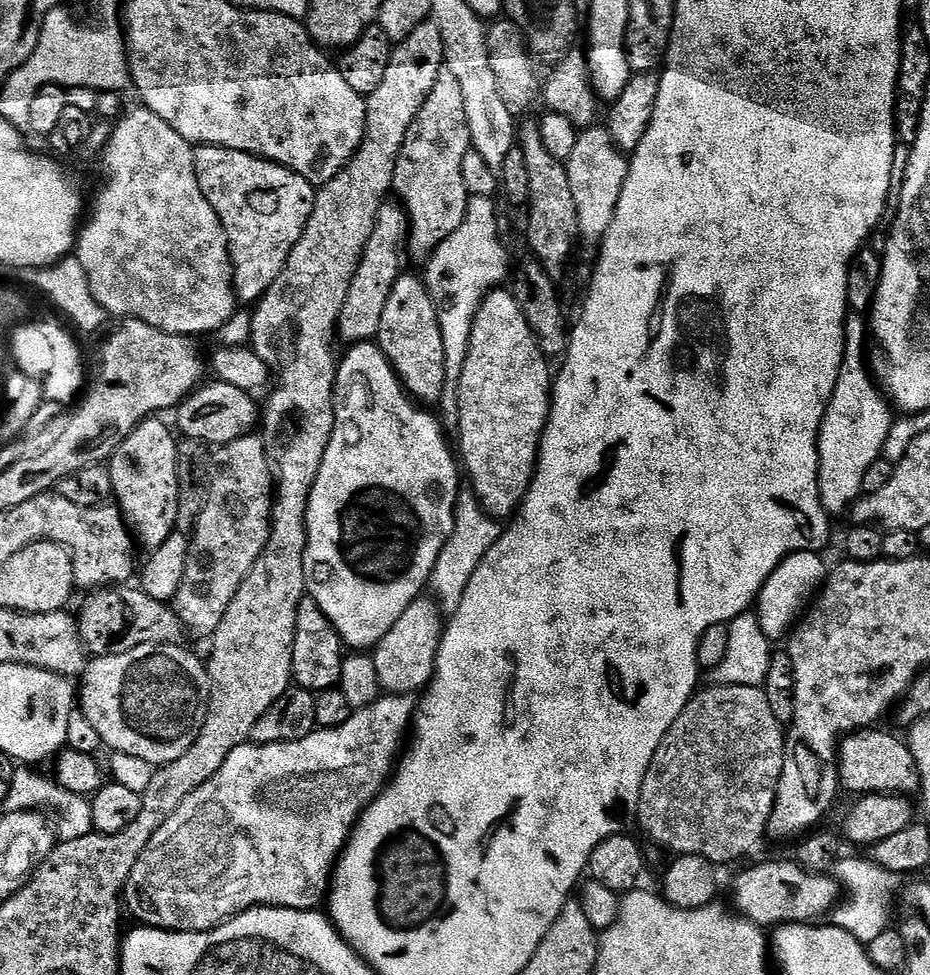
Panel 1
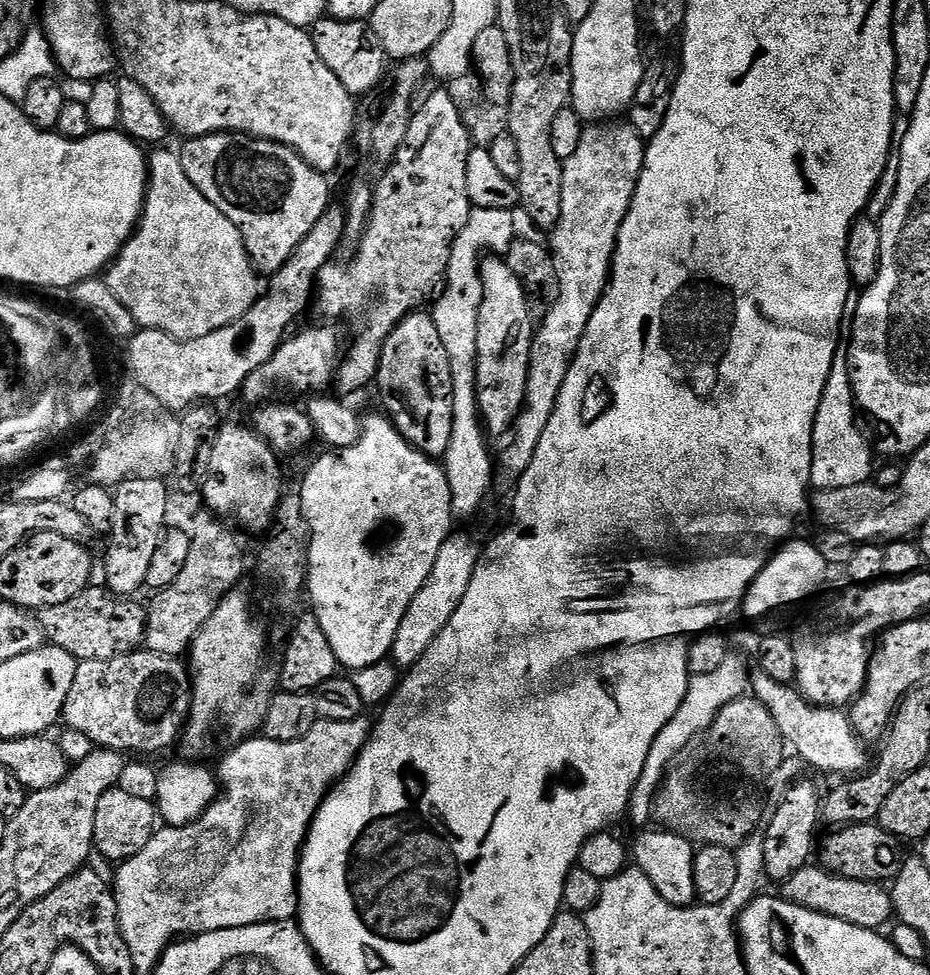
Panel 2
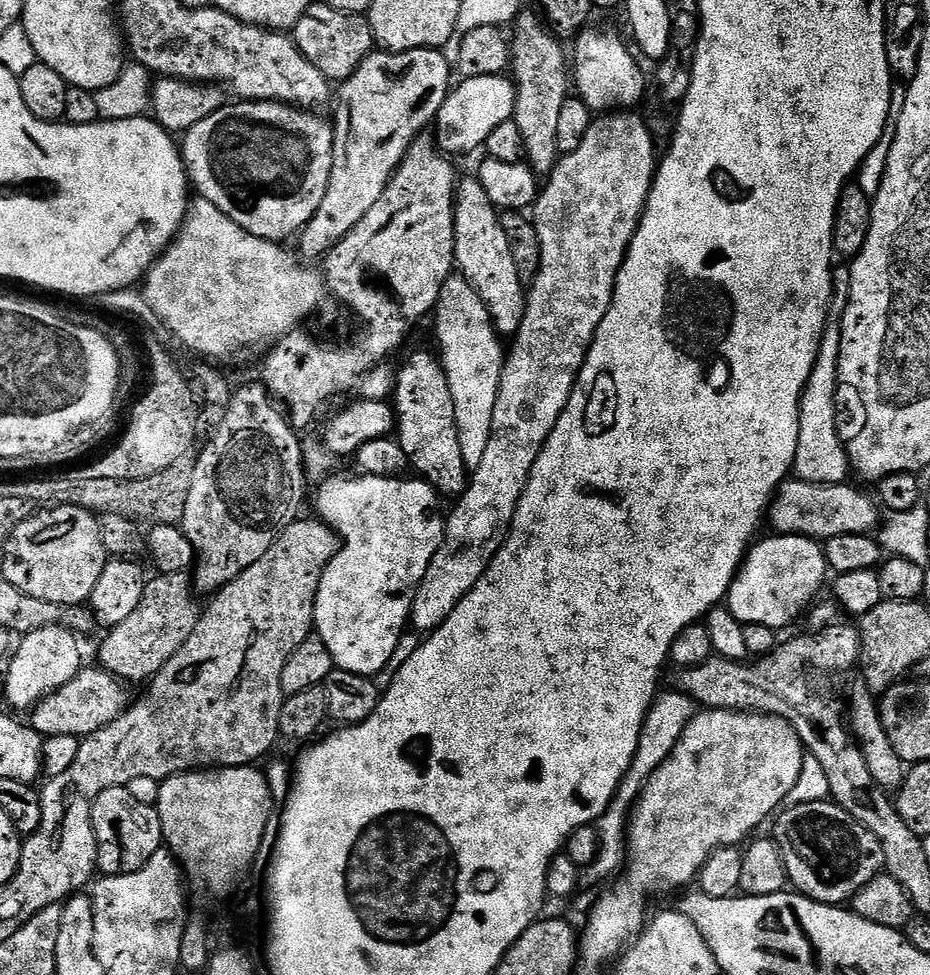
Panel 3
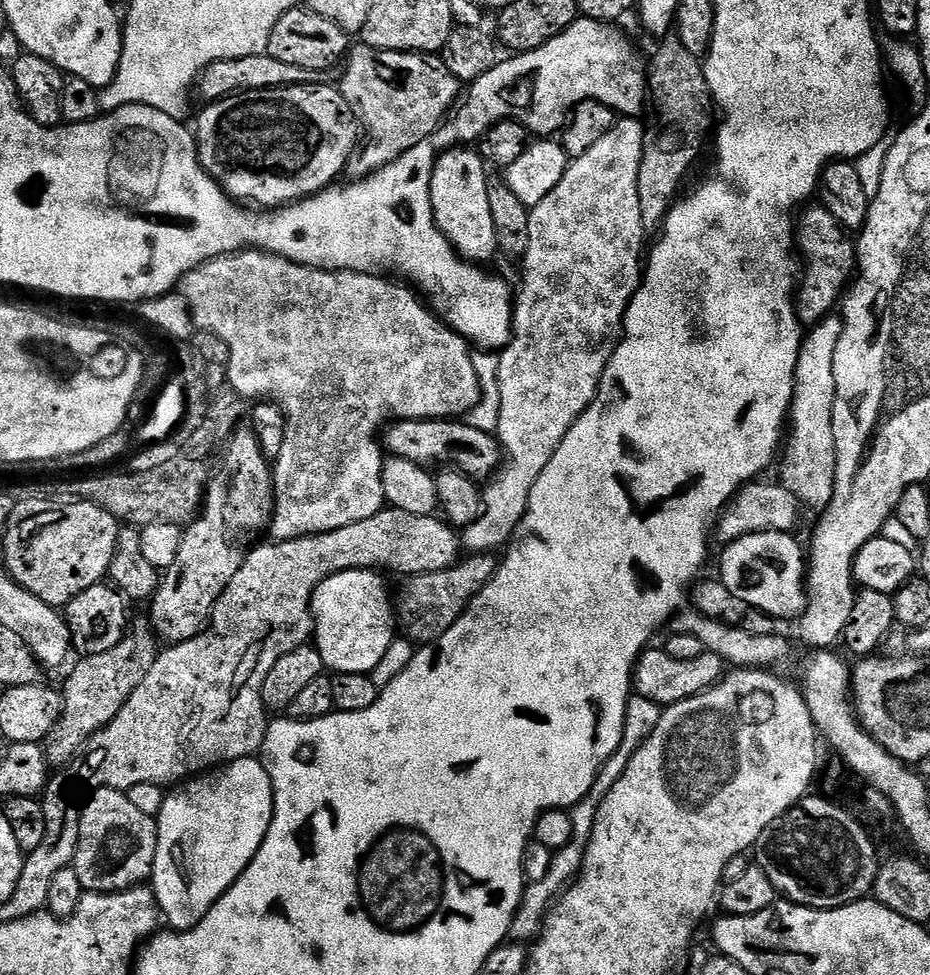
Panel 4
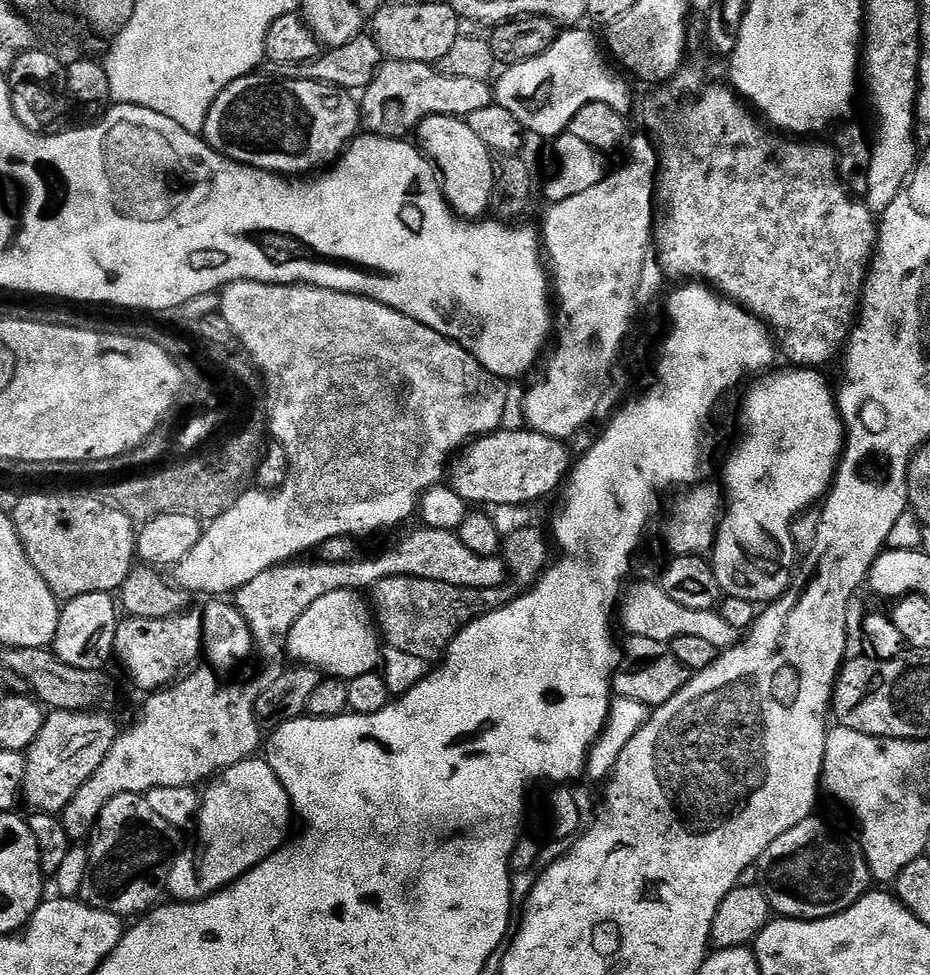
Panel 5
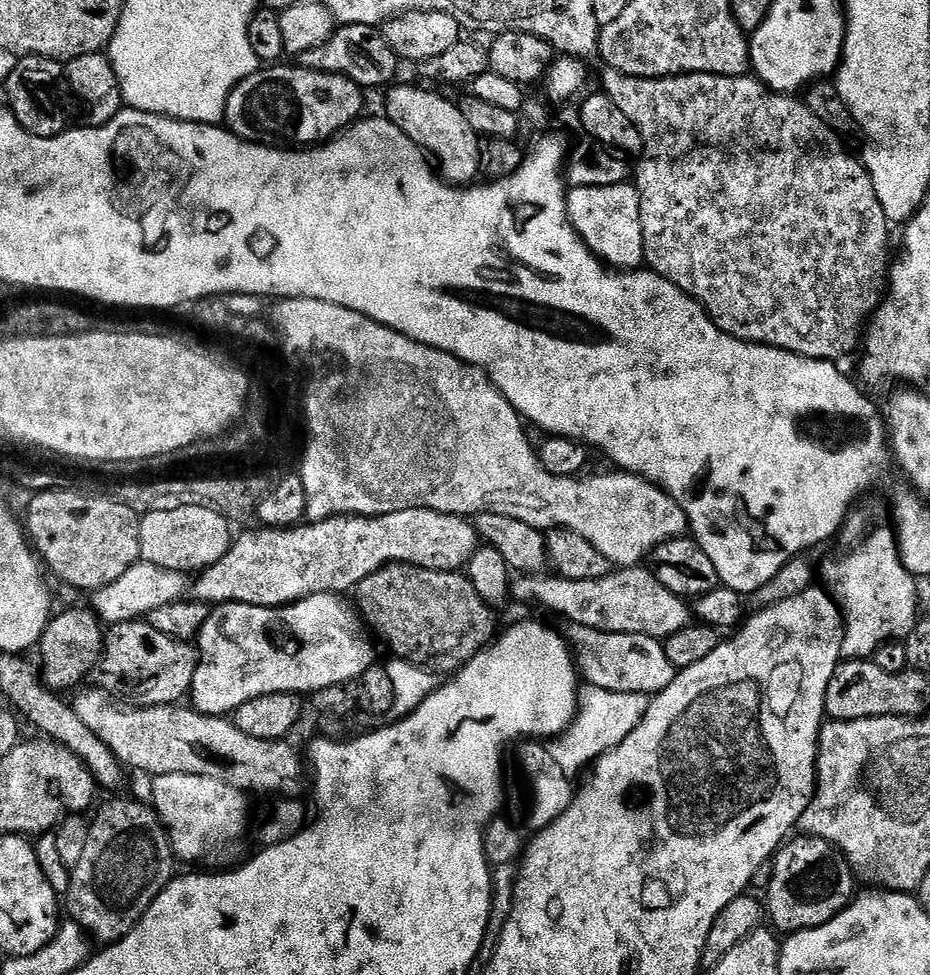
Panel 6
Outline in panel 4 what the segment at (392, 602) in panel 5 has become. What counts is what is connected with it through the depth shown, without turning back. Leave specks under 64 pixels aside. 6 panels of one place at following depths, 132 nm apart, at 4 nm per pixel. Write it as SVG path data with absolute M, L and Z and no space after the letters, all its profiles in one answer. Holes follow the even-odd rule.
M476 554L471 558L465 559L463 562L457 563L455 568L448 568L444 572L435 572L434 574L422 574L421 576L413 576L407 581L408 584L401 590L400 596L398 592L398 620L409 637L417 645L428 646L431 642L438 642L446 634L446 630L454 624L461 616L462 612L467 608L467 602L472 600L483 588L490 582L493 574L498 567L498 560L492 554Z

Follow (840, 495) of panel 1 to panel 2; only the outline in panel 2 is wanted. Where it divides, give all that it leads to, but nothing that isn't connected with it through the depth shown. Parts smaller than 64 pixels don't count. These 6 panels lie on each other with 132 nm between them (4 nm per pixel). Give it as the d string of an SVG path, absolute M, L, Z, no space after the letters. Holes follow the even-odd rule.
M837 358L832 363L830 376L825 384L822 402L814 418L812 431L812 483L813 489L841 488L855 484L867 484L874 472L872 448L856 425L858 405L852 394L852 383L848 380L848 365Z

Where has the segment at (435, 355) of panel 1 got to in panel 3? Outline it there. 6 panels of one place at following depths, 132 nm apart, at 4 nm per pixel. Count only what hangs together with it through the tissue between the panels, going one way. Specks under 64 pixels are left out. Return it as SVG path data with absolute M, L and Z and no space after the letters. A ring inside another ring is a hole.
M416 352L401 366L400 372L398 368L395 373L394 432L405 451L411 471L435 488L441 497L459 498L468 489L470 470L462 458L462 442L458 442L458 422L450 382L444 373L443 363L433 353L432 356L428 352Z

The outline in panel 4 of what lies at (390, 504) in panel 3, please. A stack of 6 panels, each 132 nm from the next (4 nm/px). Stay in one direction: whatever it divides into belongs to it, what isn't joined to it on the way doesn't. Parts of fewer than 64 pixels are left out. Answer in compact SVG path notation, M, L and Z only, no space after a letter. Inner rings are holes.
M351 568L323 580L312 596L314 640L325 665L333 673L375 673L376 667L386 658L386 652L398 638L398 612L394 607L394 596L388 593L388 584L380 576L383 575L371 568Z

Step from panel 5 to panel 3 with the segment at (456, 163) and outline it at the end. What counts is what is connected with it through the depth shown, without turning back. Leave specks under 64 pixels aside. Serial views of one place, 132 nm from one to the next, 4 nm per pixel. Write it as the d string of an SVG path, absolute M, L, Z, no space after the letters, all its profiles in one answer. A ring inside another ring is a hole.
M461 179L456 190L456 268L470 286L486 302L492 324L501 337L515 336L526 314L526 285L518 278L518 266L510 254L510 242L506 242L506 230L500 225L501 213L492 205L479 179Z

